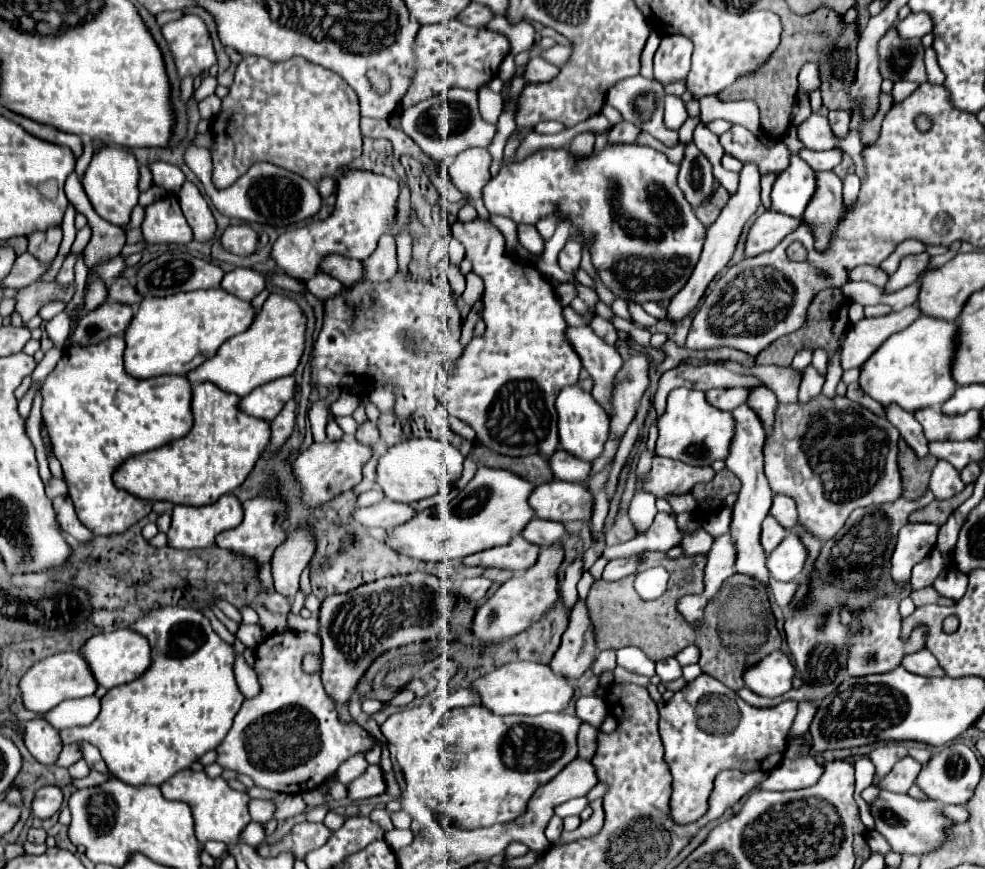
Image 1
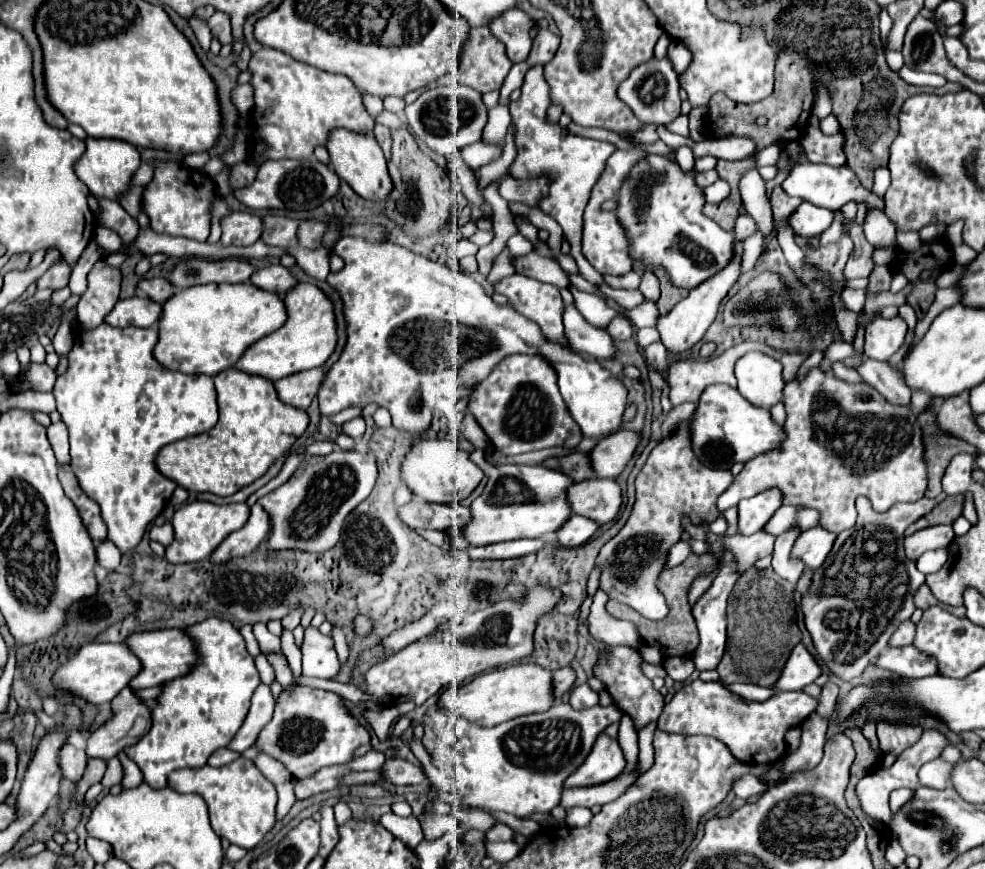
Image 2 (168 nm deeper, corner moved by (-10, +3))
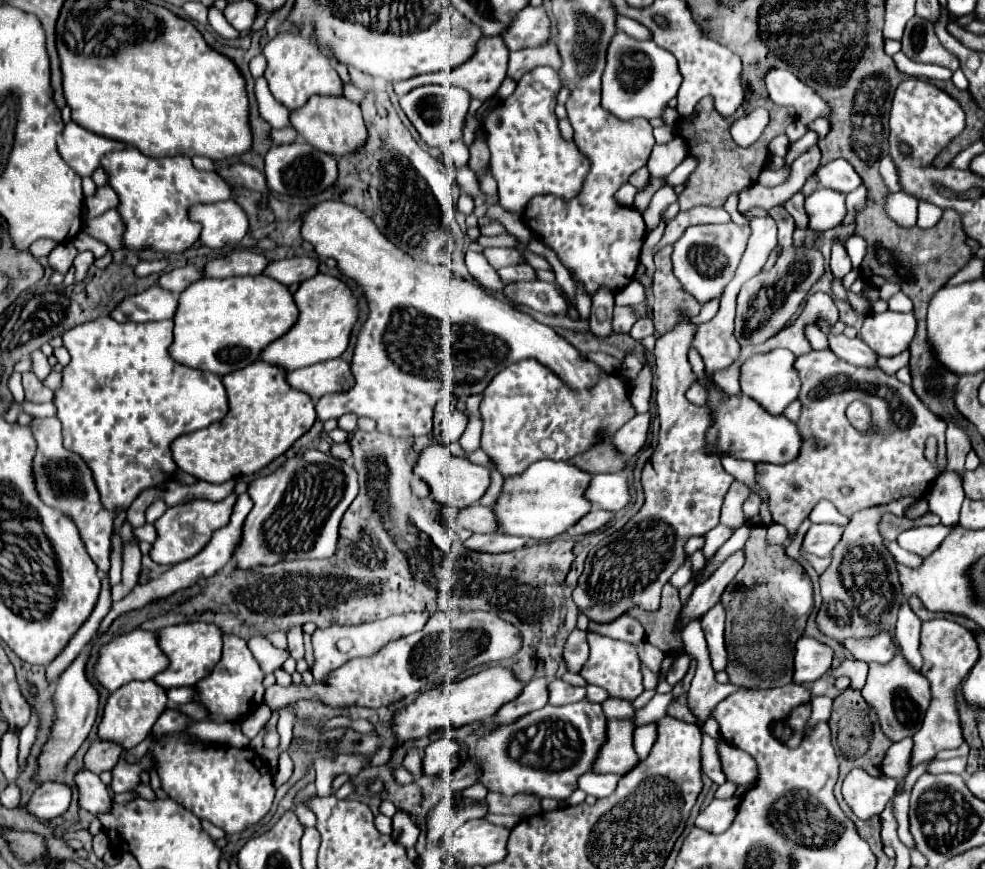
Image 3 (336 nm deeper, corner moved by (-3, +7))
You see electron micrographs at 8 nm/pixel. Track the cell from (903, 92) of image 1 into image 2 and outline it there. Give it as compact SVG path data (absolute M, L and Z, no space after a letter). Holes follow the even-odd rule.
M908 67L900 69L900 77L904 77L904 81L908 85L916 85L916 87L942 87L946 81L940 75L934 73L920 73L920 71L912 71Z

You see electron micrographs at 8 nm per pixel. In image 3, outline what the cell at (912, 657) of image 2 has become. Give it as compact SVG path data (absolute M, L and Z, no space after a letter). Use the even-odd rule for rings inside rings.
M879 633L877 637L861 637L861 639L847 639L845 649L855 659L861 661L877 661L877 663L889 663L895 655L895 645L887 633Z

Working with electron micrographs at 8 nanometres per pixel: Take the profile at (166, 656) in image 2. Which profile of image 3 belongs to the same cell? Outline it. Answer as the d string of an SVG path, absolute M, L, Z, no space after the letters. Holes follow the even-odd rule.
M185 623L159 631L159 643L171 665L165 673L159 673L155 681L163 687L195 687L201 679L209 677L213 667L221 661L223 631L211 623Z

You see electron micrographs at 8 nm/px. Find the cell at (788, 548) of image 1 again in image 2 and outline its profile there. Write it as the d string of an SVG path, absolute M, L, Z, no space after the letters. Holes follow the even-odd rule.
M820 527L802 531L792 547L792 559L800 559L810 571L816 571L830 553L834 539L836 539L834 533L828 533L826 529Z

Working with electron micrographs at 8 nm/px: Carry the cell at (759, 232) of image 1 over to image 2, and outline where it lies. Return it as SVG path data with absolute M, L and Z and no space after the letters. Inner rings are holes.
M802 203L796 213L792 213L784 223L800 237L818 237L832 223L832 211L814 207L810 203Z

